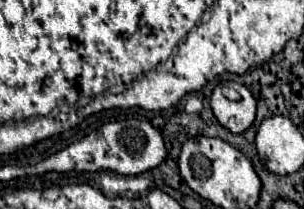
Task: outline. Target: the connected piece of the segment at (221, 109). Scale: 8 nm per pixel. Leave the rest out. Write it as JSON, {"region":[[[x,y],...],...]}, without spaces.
{"region":[[[235,84],[233,88],[239,94],[237,100],[225,98],[221,88],[215,86],[211,92],[211,98],[209,98],[209,104],[221,126],[231,130],[233,134],[241,134],[255,120],[255,98],[243,84]]]}

